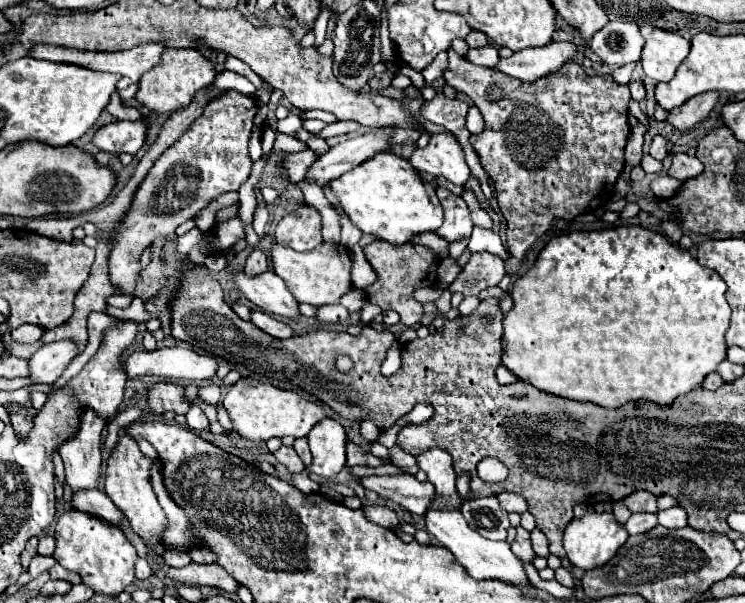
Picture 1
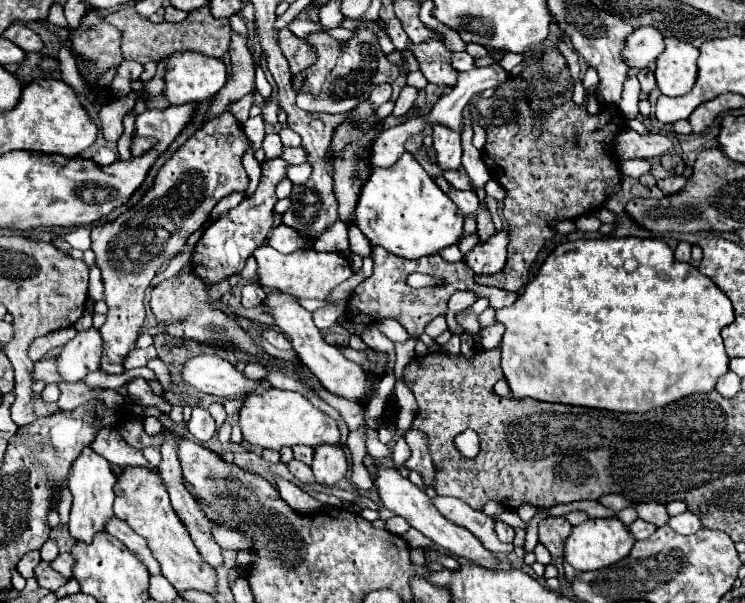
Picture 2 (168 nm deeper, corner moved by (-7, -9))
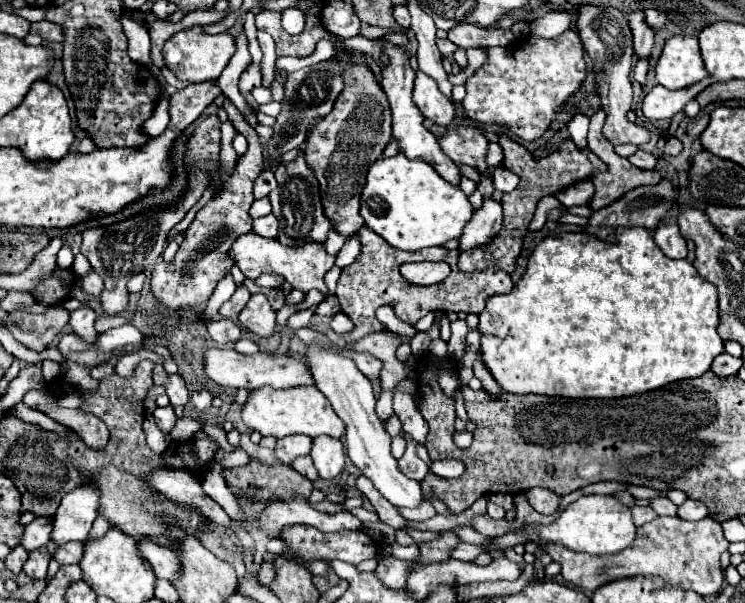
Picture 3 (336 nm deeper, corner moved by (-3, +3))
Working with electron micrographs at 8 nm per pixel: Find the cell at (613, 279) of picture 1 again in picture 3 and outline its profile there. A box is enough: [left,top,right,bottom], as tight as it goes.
[479,228,725,398]

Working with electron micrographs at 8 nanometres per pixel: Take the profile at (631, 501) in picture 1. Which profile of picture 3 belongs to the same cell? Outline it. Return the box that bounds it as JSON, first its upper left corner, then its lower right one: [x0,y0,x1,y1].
[651,496,677,516]

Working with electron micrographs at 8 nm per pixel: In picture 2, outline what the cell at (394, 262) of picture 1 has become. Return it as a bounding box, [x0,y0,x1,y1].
[347,246,517,338]

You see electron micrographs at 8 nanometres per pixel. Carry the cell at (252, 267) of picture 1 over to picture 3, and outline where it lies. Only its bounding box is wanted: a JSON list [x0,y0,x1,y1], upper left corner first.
[219,286,249,322]

